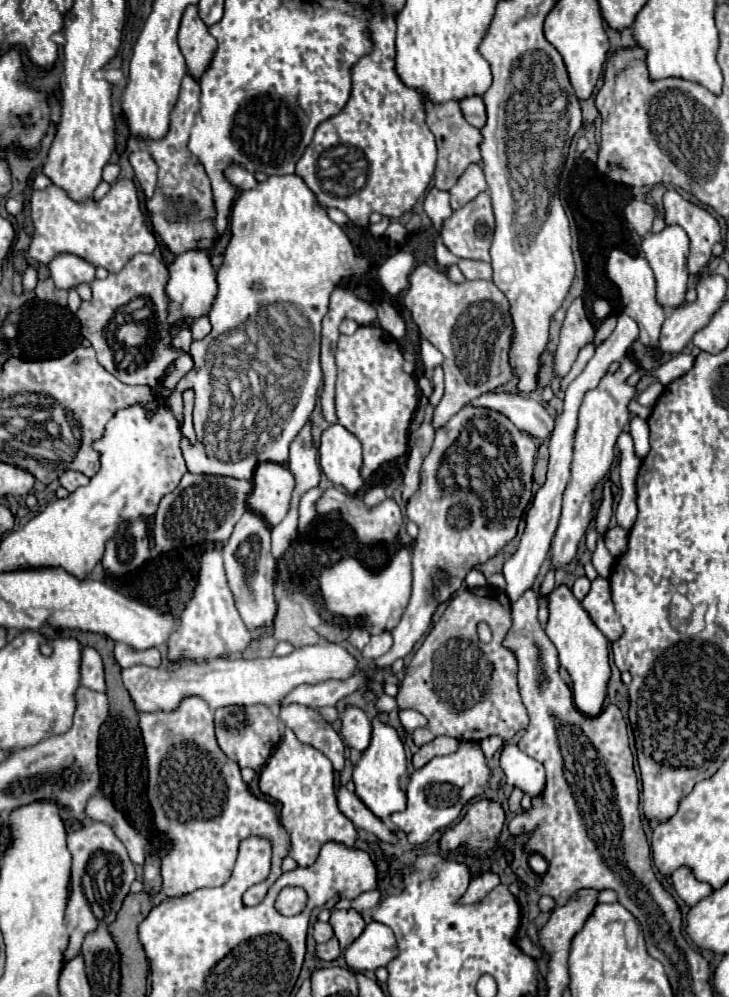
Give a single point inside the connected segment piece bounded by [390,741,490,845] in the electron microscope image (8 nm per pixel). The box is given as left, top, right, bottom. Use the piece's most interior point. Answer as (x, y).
(436, 793)

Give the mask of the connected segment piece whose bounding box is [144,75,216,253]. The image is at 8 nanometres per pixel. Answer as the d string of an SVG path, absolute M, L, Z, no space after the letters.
M186 75L180 87L178 101L172 109L172 121L170 121L168 135L158 141L144 141L160 169L156 193L152 199L148 199L146 209L150 213L154 231L158 233L158 237L164 241L164 245L172 253L184 253L194 247L212 247L216 241L216 233L212 227L214 207L212 207L210 181L204 173L204 167L186 147L188 137L190 137L190 127L198 115L198 95L200 95L198 83L190 75Z

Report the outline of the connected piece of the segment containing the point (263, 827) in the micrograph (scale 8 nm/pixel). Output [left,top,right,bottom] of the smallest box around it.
[138,697,290,905]

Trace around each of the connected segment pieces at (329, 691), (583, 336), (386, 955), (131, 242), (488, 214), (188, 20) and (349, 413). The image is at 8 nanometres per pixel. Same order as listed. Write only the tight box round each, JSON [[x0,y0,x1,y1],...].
[[282,673,366,709],[554,297,594,377],[344,921,396,971],[28,179,156,273],[440,191,494,261],[178,5,216,79],[336,325,418,479]]

